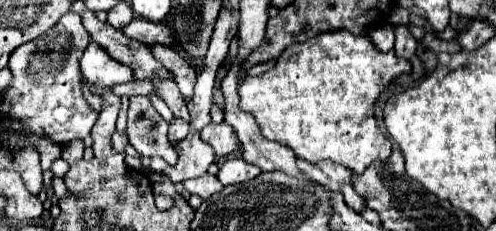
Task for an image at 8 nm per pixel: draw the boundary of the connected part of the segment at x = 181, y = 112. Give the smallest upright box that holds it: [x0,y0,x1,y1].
[154,79,190,121]

